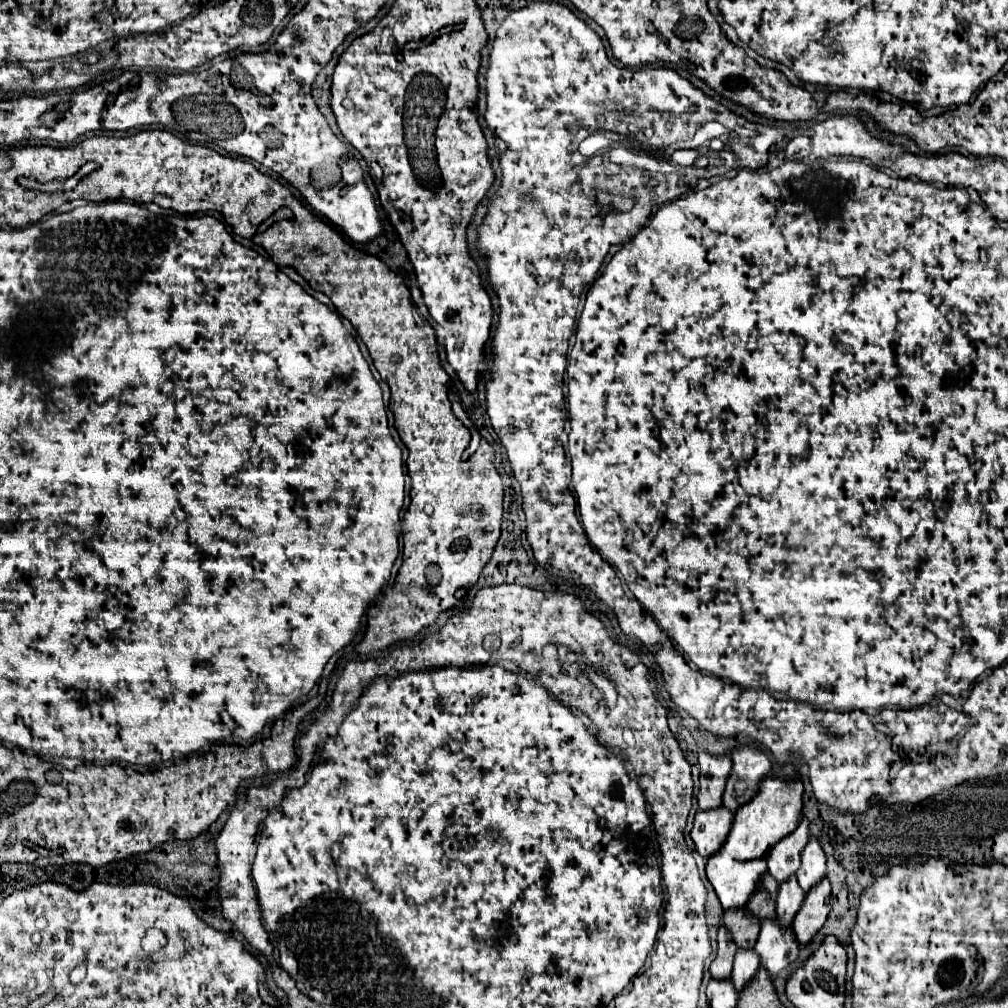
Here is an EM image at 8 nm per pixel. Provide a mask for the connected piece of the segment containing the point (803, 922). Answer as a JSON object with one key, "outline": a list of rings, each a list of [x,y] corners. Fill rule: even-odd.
{"outline":[[[822,881],[820,885],[816,885],[816,889],[812,889],[812,893],[806,895],[804,905],[800,907],[792,921],[792,931],[796,935],[798,945],[808,945],[812,941],[812,937],[826,923],[830,909],[832,909],[830,883]]]}

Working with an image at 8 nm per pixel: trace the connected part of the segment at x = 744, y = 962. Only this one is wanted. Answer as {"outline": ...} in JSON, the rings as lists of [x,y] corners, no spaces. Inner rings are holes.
{"outline":[[[738,949],[736,959],[734,959],[734,971],[732,971],[732,983],[734,983],[734,989],[738,995],[752,981],[752,977],[758,973],[758,969],[760,969],[760,961],[758,961],[756,953]]]}

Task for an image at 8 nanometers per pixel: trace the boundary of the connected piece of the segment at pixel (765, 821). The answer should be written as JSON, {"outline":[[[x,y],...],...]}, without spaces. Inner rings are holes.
{"outline":[[[768,775],[768,781],[764,781],[764,789],[756,793],[744,809],[734,817],[734,825],[730,829],[730,835],[726,839],[726,845],[712,855],[706,863],[706,875],[710,885],[714,887],[722,909],[742,909],[750,901],[752,893],[760,889],[762,877],[768,873],[766,857],[768,851],[782,841],[786,835],[790,835],[796,825],[802,821],[802,783],[800,781],[782,781],[774,775]]]}

